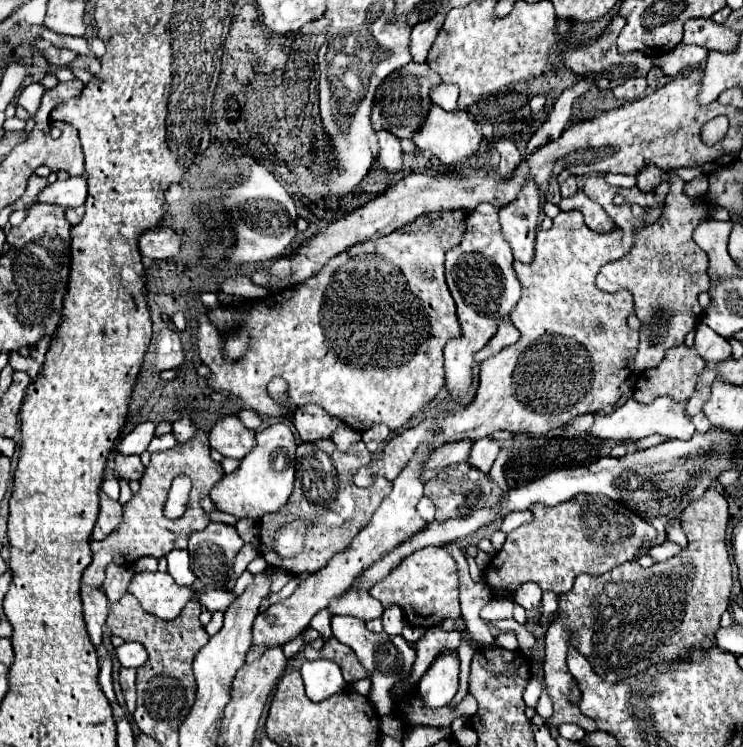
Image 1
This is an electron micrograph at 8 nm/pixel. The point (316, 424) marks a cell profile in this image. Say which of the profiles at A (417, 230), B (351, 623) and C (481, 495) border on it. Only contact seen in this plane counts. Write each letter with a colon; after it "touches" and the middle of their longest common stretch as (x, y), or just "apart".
A: touches (320, 408)
B: apart
C: apart

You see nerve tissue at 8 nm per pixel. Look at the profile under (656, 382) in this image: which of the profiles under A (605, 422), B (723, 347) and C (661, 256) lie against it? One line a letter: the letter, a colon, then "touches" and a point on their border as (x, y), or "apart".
A: touches (656, 398)
B: touches (698, 355)
C: touches (660, 363)

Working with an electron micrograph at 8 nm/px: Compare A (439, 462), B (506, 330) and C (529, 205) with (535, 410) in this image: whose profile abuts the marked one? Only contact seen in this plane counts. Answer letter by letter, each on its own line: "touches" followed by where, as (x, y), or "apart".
A: touches (457, 439)
B: touches (507, 346)
C: touches (533, 249)

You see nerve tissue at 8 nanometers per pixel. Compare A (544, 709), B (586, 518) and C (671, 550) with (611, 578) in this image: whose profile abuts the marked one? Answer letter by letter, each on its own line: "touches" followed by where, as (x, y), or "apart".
A: touches (551, 699)
B: touches (594, 574)
C: touches (668, 559)

